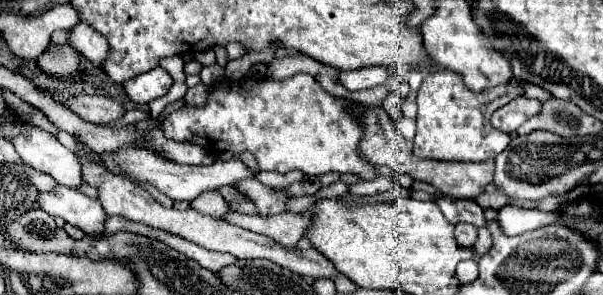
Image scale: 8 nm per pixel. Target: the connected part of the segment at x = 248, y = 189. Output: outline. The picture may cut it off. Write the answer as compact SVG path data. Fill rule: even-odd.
M255 177L253 179L243 179L241 183L235 185L235 189L245 195L247 199L251 199L259 213L263 215L273 215L273 213L282 213L287 209L287 201L291 199L291 195L287 195L285 191L275 191L263 183L259 183Z

